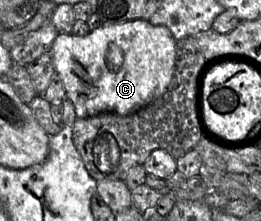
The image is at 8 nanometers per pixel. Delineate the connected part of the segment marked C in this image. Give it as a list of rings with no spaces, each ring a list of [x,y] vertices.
[[[132,20],[103,25],[83,37],[59,33],[51,55],[78,118],[105,112],[126,116],[155,102],[166,91],[175,70],[176,42],[168,27]]]

